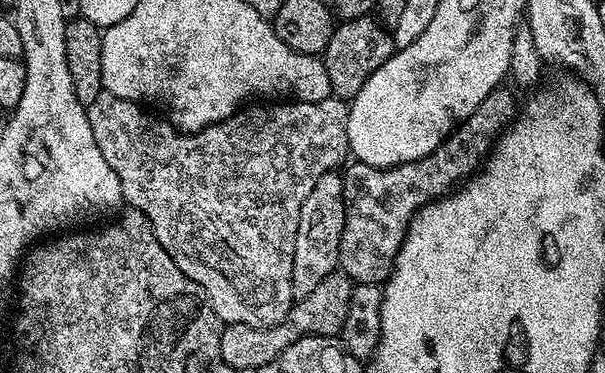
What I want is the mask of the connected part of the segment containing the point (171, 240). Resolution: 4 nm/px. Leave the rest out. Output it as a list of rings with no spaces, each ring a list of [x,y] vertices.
[[[100,94],[93,103],[86,105],[93,138],[97,138],[97,146],[101,146],[101,154],[105,154],[105,162],[109,162],[109,166],[113,166],[113,174],[117,174],[117,178],[121,182],[124,201],[130,207],[141,210],[141,214],[145,214],[145,218],[149,218],[149,222],[157,234],[157,242],[161,242],[161,246],[165,246],[165,250],[175,259],[177,266],[181,266],[183,273],[189,278],[193,278],[193,282],[197,282],[197,286],[203,288],[203,293],[206,294],[207,301],[211,303],[211,309],[215,311],[220,322],[224,325],[244,324],[248,329],[260,330],[276,327],[292,315],[293,250],[297,238],[297,222],[301,218],[301,206],[305,202],[305,198],[309,198],[309,190],[313,190],[313,186],[317,186],[317,178],[321,178],[321,174],[326,172],[336,171],[349,156],[347,146],[348,105],[344,101],[332,98],[321,102],[296,100],[264,104],[267,104],[264,108],[240,107],[234,116],[221,121],[220,124],[210,124],[199,132],[188,133],[180,132],[166,119],[163,121],[158,120],[155,116],[150,116],[143,109],[146,107],[142,103],[133,100]]]

